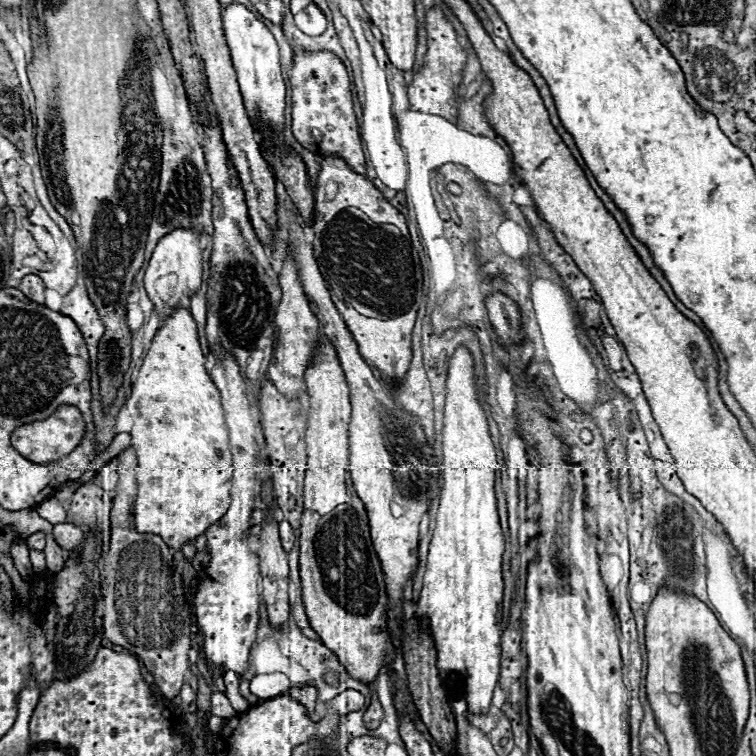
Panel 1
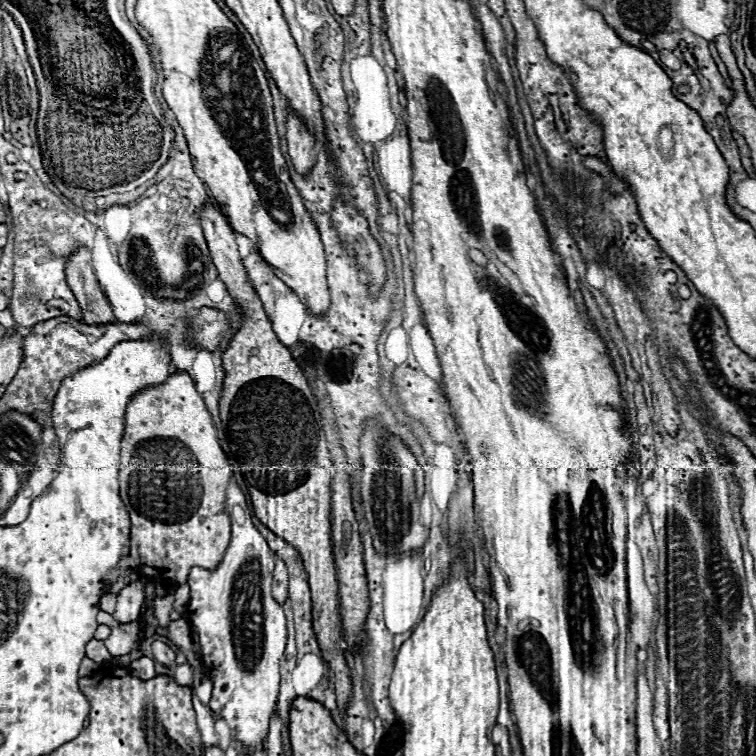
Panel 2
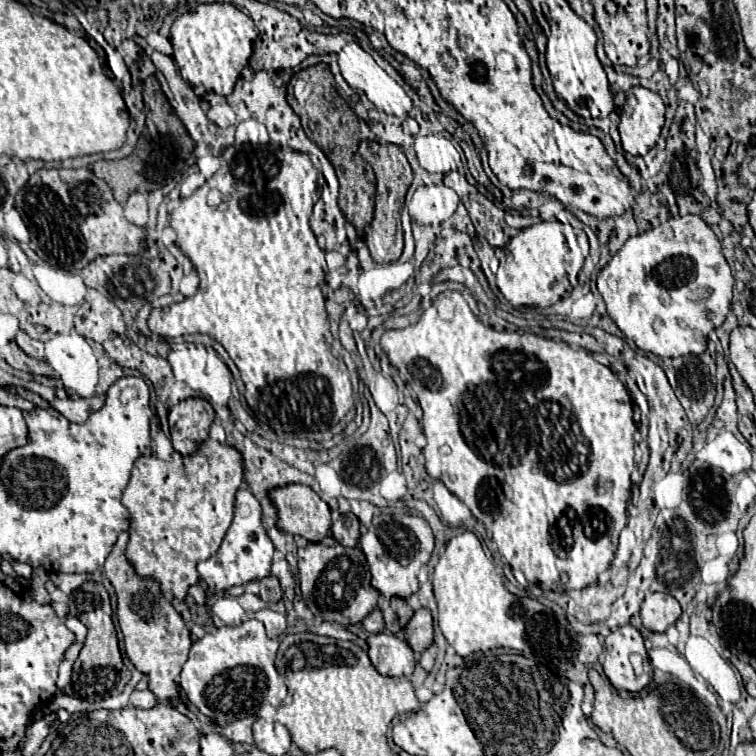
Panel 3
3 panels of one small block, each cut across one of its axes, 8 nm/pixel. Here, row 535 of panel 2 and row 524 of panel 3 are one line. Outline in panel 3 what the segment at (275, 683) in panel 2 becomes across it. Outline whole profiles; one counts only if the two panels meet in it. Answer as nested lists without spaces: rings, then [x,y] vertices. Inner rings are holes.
[[[242,484],[238,494],[236,494],[234,520],[232,520],[232,526],[228,528],[228,532],[220,544],[220,550],[212,558],[198,564],[198,572],[200,572],[202,580],[212,590],[224,592],[232,586],[240,586],[240,584],[246,584],[250,580],[260,580],[260,578],[270,574],[270,564],[274,558],[274,546],[272,546],[270,538],[264,534],[260,514],[262,514],[260,502],[252,496],[248,486]]]

